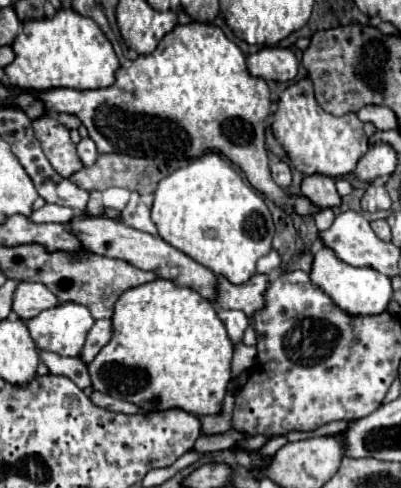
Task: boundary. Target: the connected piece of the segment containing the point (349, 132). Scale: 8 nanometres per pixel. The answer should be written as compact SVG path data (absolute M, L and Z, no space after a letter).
M301 79L295 85L287 87L281 93L279 109L273 115L273 135L287 151L293 167L303 175L327 175L327 177L345 177L355 171L359 159L369 149L369 139L363 131L363 123L355 113L335 117L327 113L313 95L313 83Z

